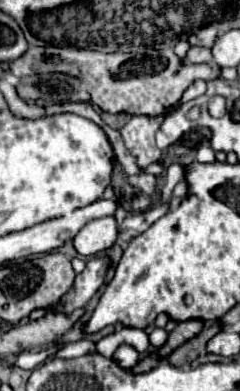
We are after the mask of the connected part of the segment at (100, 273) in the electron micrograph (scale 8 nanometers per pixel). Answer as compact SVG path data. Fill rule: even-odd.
M90 258L86 262L86 268L76 274L74 278L74 284L70 286L70 290L60 298L60 302L52 308L40 308L40 310L34 310L30 314L30 320L36 320L36 318L42 318L44 314L56 310L56 312L62 312L62 314L70 314L74 312L76 308L82 308L94 294L96 290L104 284L104 276L106 276L106 270L110 268L110 260L108 258Z

